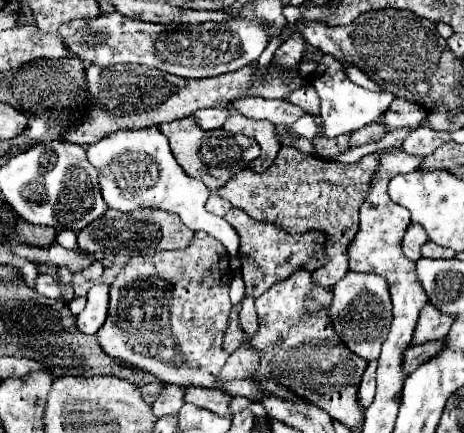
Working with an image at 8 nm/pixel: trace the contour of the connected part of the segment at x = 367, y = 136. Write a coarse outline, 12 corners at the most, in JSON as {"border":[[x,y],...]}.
{"border":[[368,124],[348,138],[348,148],[380,140],[386,128]]}

